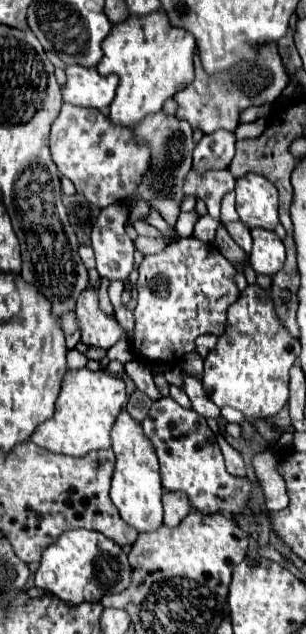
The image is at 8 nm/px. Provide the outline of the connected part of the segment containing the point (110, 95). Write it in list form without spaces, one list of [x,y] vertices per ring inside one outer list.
[[[68,65],[66,67],[66,85],[62,87],[62,99],[72,105],[82,107],[96,107],[106,109],[114,99],[118,77],[108,75],[100,77],[96,67],[80,67]]]

